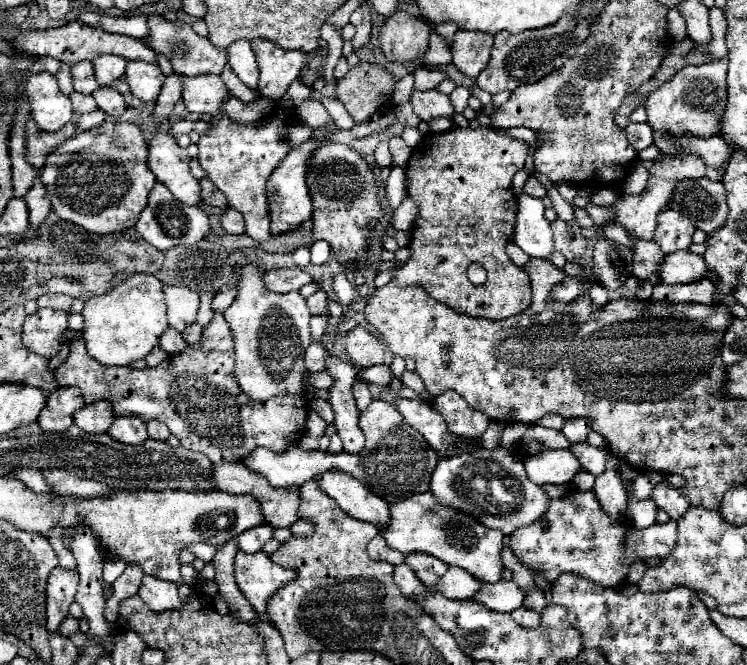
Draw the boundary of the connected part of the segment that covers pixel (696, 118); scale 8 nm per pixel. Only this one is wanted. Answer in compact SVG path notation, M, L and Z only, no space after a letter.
M714 60L702 66L686 66L678 74L674 74L672 80L654 90L644 104L652 130L668 132L672 136L682 136L686 132L692 136L720 134L724 110L728 104L726 68L728 60Z

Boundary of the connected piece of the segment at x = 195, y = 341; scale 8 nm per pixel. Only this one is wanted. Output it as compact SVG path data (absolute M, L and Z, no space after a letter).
M193 323L185 329L182 336L190 346L198 348L202 339L202 327L197 323Z

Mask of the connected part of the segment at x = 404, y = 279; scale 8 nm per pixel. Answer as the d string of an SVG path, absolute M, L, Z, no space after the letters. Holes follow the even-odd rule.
M478 126L478 128L452 128L448 132L440 132L440 134L434 134L434 132L428 132L420 144L412 150L412 156L408 160L408 168L406 168L406 184L408 184L408 194L414 198L414 202L418 204L420 208L420 214L418 214L418 220L416 220L416 228L412 232L412 242L410 242L410 258L406 262L406 266L402 266L398 272L396 272L396 282L398 284L422 284L426 288L428 294L432 294L438 302L454 308L456 312L462 312L466 316L474 316L474 318L488 318L488 320L504 320L504 318L510 318L510 316L516 316L520 312L524 312L528 306L530 306L530 280L528 276L524 274L522 268L518 268L504 252L504 246L506 242L513 240L514 235L514 222L516 222L516 196L512 192L512 176L522 170L526 158L528 158L528 152L530 152L532 144L528 144L526 140L518 140L518 138L512 138L508 134L502 134L502 132L494 132L494 128L484 128L484 126ZM472 262L478 262L484 266L484 270L488 272L488 278L484 284L476 286L468 280L466 276L466 270Z

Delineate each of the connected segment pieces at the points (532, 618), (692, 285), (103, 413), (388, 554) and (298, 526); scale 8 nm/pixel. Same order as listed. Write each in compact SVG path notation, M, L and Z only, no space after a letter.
M524 606L516 608L510 616L512 616L520 626L528 626L528 628L532 628L532 626L540 624L540 614L538 614L536 610L530 610L530 608L524 608Z
M710 278L686 282L686 284L656 284L652 300L666 300L666 302L702 302L712 304L712 294L716 286Z
M98 400L94 404L88 404L74 412L74 422L80 430L88 434L102 434L108 432L108 428L114 422L112 404L108 400Z
M378 536L370 540L370 544L368 544L368 556L372 560L384 560L384 562L390 562L394 566L400 564L400 562L404 562L404 554L402 552L396 552L396 550L390 550L384 544L384 540L380 540Z
M298 520L292 530L290 530L294 536L300 536L300 538L308 538L314 534L314 524L310 520Z

